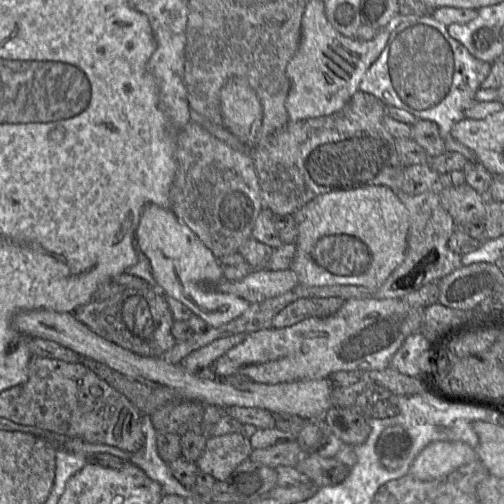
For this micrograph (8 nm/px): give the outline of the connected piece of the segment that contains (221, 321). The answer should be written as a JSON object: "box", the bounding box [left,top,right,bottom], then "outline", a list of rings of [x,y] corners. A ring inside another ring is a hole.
{"box":[135,204,251,328],"outline":[[[148,204],[144,208],[144,210],[141,214],[140,223],[136,229],[135,245],[137,247],[137,255],[138,255],[138,251],[140,251],[149,260],[152,274],[155,279],[156,287],[158,288],[158,290],[160,290],[166,297],[172,297],[172,298],[182,302],[185,306],[187,306],[193,312],[194,315],[196,315],[196,316],[200,317],[202,320],[204,320],[211,328],[218,328],[222,325],[225,325],[225,324],[235,320],[236,318],[240,317],[249,308],[251,303],[249,303],[245,299],[238,297],[236,295],[233,295],[233,294],[220,292],[215,288],[215,285],[221,279],[223,279],[222,269],[219,265],[217,258],[214,256],[212,251],[210,249],[208,249],[203,244],[203,242],[198,238],[198,236],[190,228],[188,228],[185,224],[181,223],[178,220],[177,216],[171,209],[162,208],[156,204]]]}

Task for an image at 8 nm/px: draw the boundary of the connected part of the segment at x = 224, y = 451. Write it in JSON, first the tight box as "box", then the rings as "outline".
{"box":[195,431,252,481],"outline":[[[240,431],[222,436],[209,436],[203,454],[195,462],[199,471],[212,475],[216,481],[227,481],[233,470],[252,452],[249,438]]]}

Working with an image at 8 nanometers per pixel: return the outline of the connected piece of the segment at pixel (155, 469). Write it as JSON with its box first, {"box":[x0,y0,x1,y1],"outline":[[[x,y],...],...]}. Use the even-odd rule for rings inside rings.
{"box":[130,414,192,498],"outline":[[[149,414],[141,416],[141,429],[144,434],[144,445],[133,453],[130,462],[141,468],[149,478],[158,482],[164,495],[174,494],[187,498],[192,496],[191,488],[183,486],[170,472],[168,464],[162,460],[157,451],[157,431]]]}

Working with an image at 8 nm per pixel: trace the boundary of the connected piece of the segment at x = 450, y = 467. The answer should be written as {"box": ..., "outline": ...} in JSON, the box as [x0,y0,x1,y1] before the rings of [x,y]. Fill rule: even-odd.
{"box":[408,441,476,481],"outline":[[[435,441],[417,455],[408,475],[418,480],[432,481],[476,460],[475,449],[464,442]]]}

